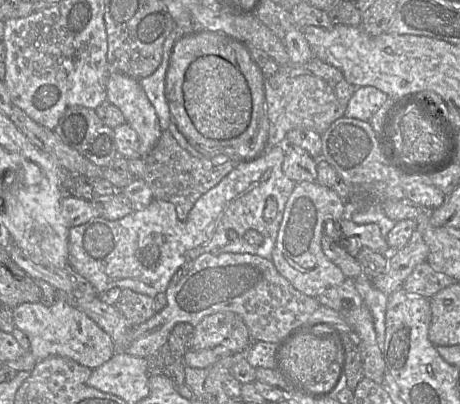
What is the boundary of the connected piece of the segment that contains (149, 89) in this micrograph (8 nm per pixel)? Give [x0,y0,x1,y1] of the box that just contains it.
[139,26,183,131]

